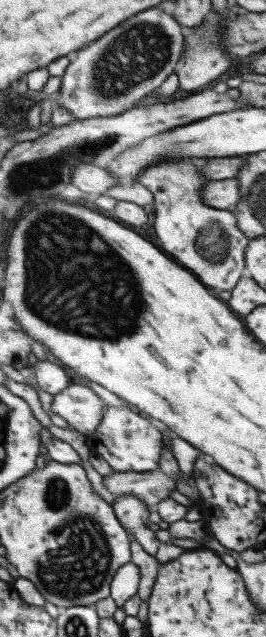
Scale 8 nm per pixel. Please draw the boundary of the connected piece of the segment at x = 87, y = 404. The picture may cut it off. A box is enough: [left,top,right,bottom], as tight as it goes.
[50,385,106,437]

